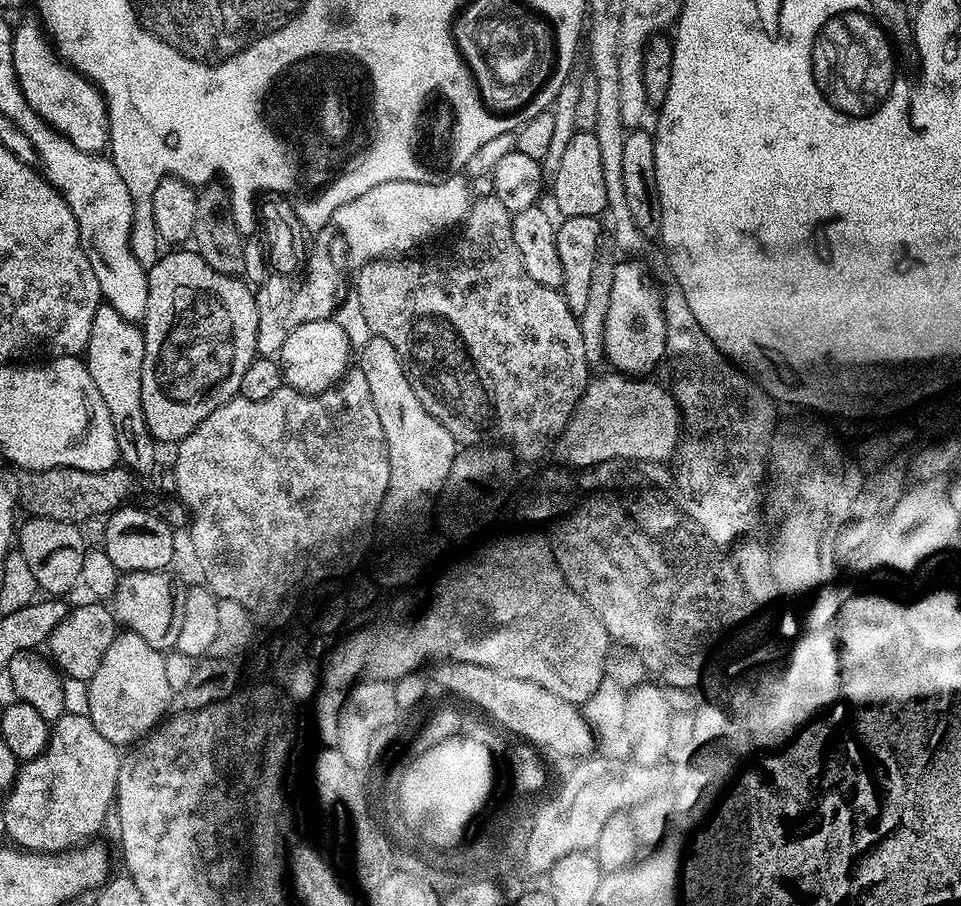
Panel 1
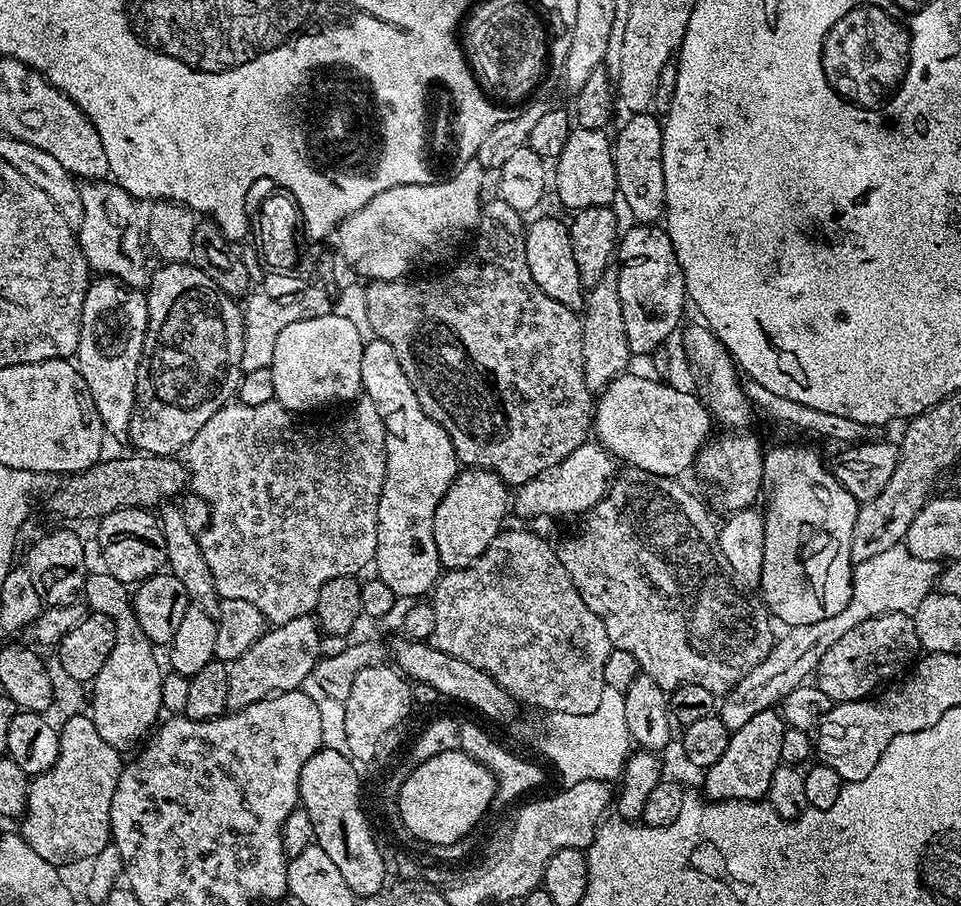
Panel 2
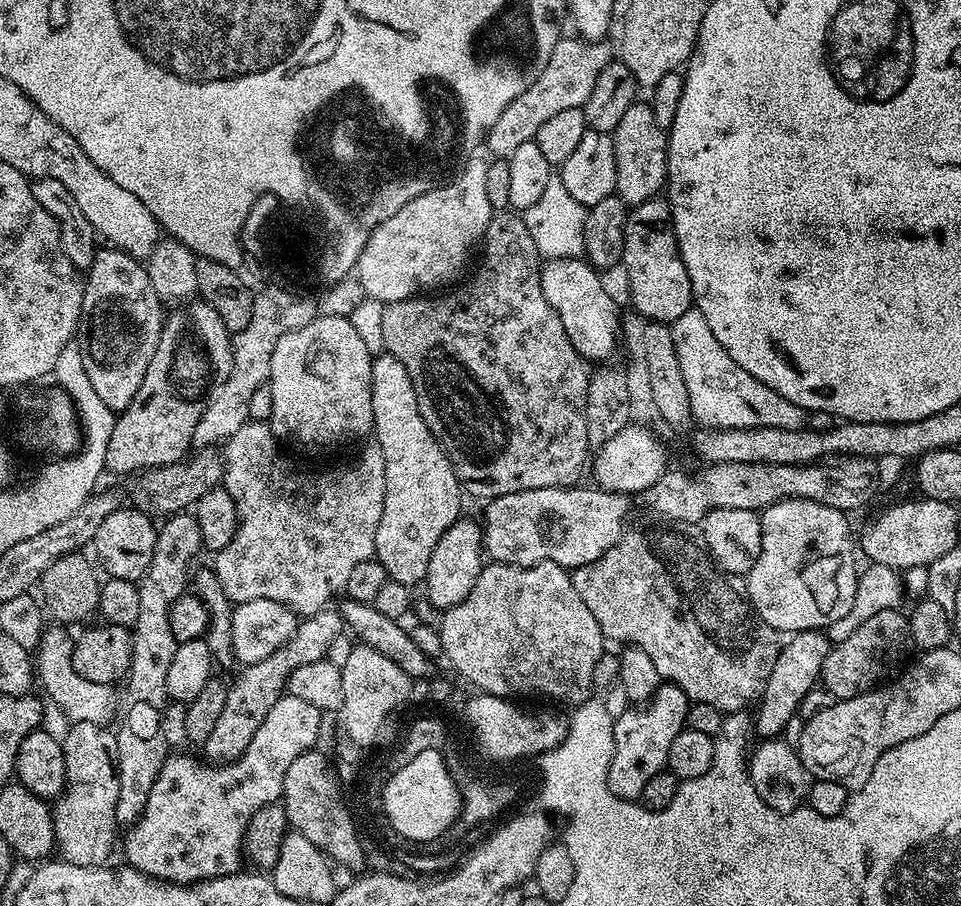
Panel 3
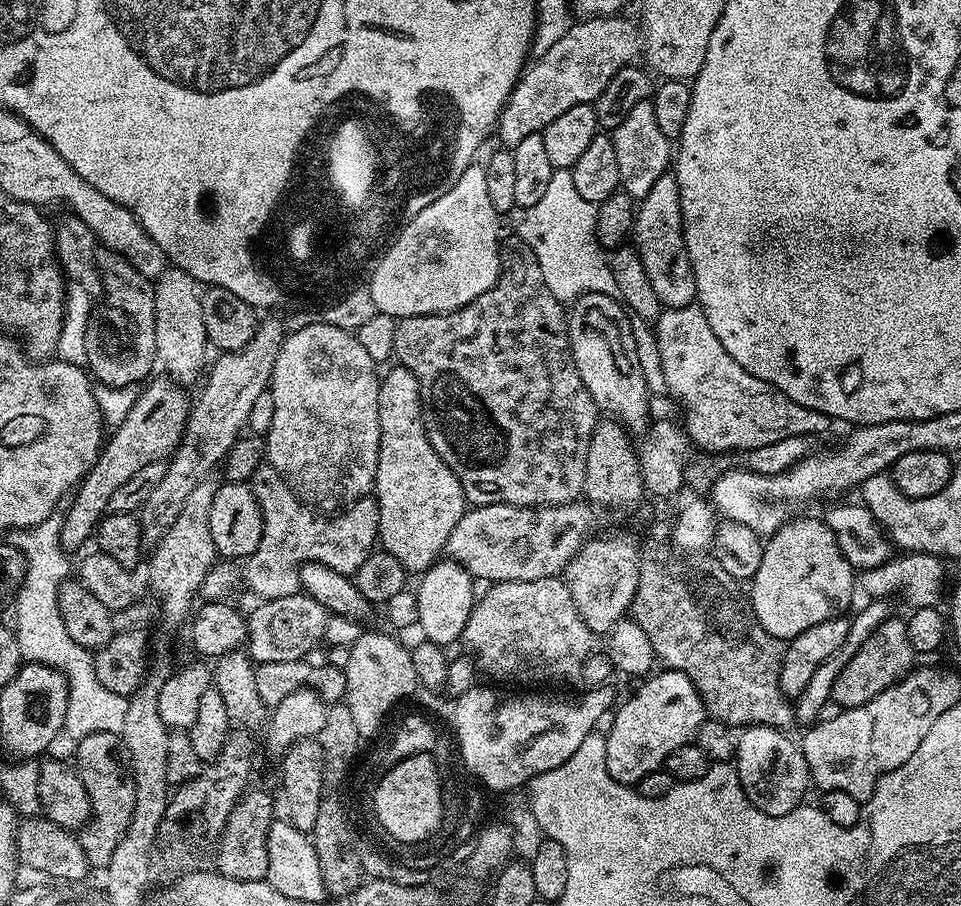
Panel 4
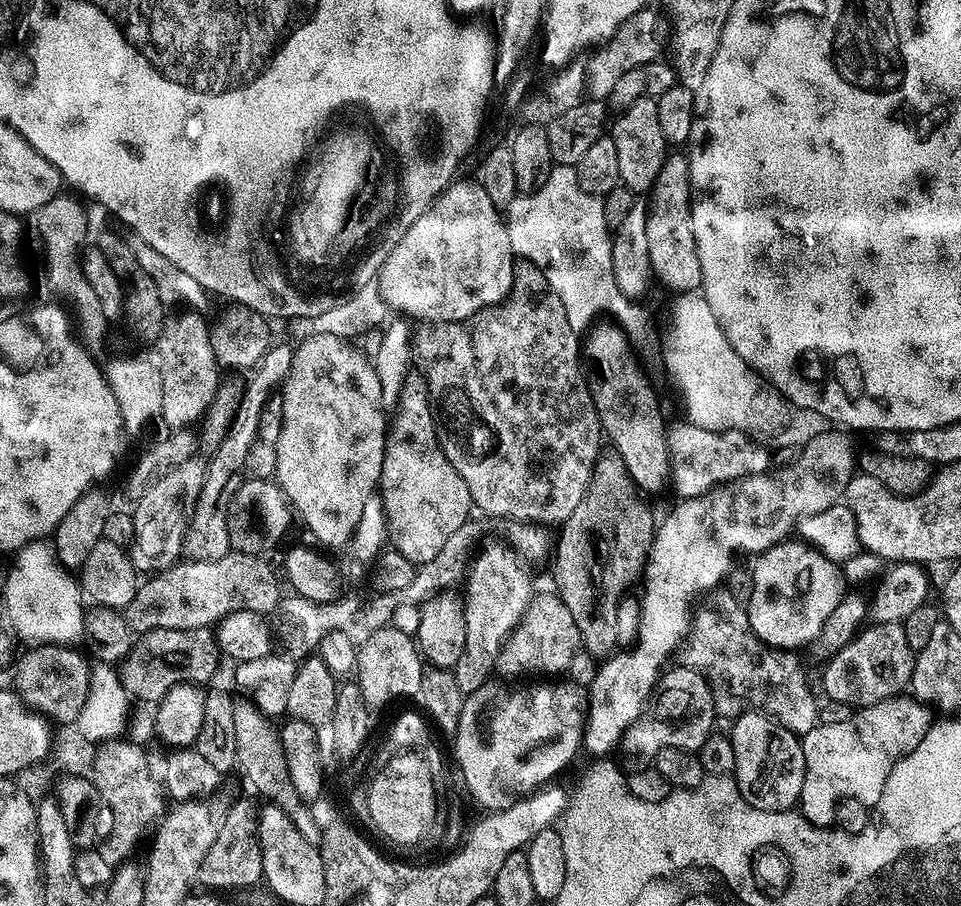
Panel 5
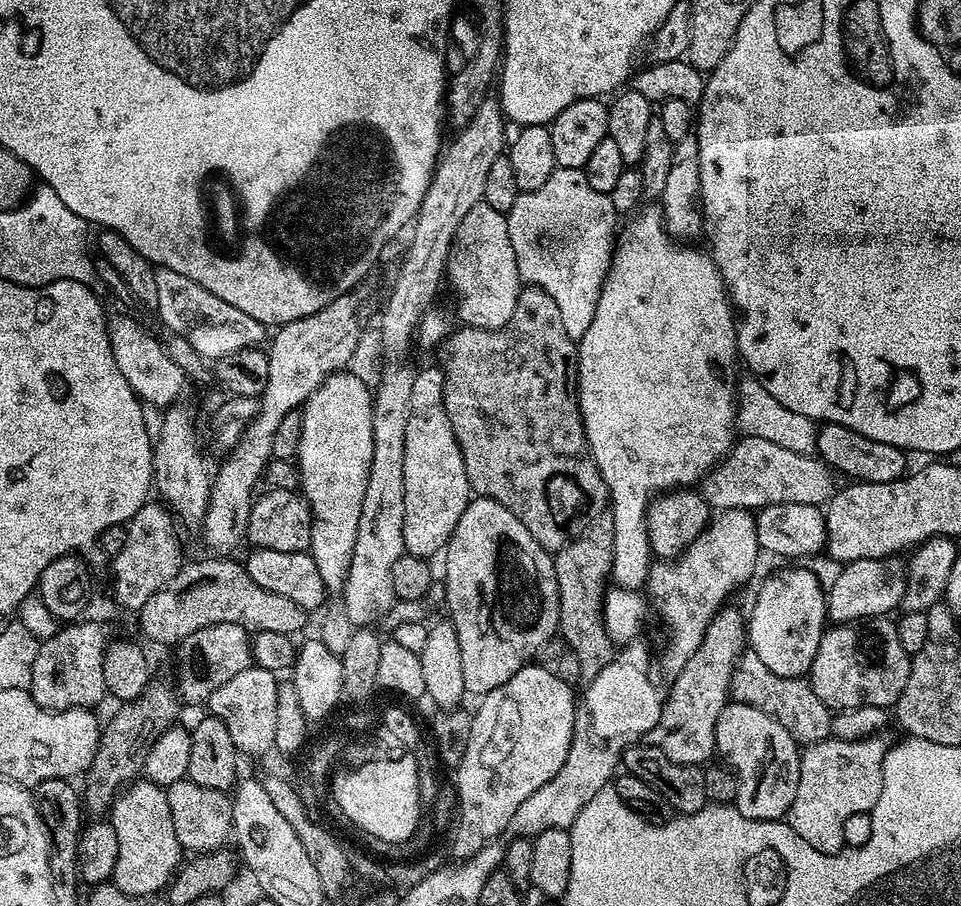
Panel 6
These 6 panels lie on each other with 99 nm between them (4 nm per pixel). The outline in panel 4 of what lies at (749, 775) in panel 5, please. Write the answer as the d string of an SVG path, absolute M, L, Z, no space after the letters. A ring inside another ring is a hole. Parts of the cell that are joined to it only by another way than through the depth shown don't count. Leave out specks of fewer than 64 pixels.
M766 724L745 727L736 742L734 763L746 798L750 798L752 805L766 815L790 814L790 810L805 803L804 795L810 789L810 777L804 750L781 729L770 728Z

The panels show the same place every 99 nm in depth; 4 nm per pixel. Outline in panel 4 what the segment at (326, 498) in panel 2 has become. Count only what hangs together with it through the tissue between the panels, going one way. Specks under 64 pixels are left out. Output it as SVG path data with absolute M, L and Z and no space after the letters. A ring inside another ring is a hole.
M271 466L257 468L250 479L250 487L264 519L264 529L254 554L243 561L242 584L260 596L256 598L261 601L297 595L301 591L301 564L321 564L351 577L377 547L380 511L375 495L367 494L339 514L325 518L300 503L296 493Z

